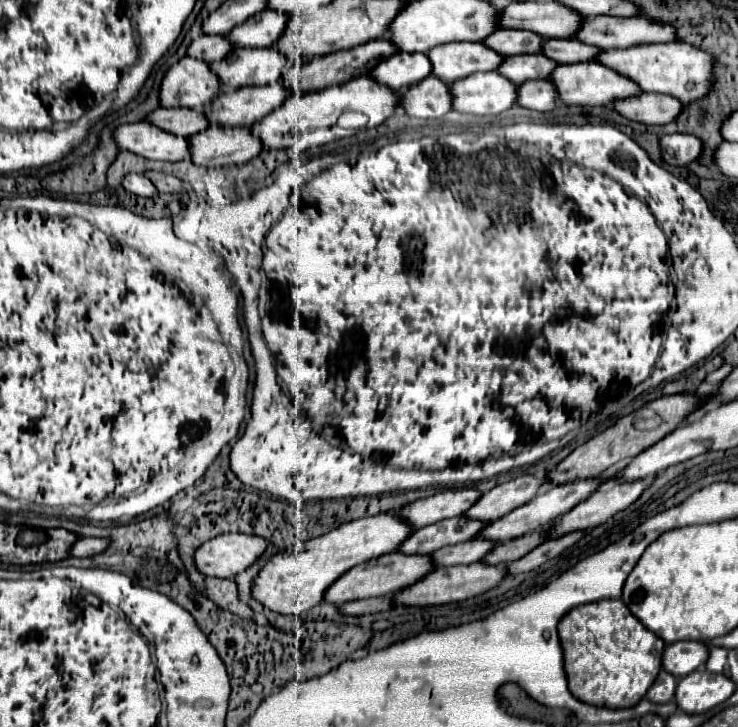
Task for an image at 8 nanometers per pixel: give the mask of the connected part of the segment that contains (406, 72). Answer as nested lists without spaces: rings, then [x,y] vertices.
[[[397,52],[389,60],[383,60],[373,68],[371,76],[381,84],[387,84],[395,92],[411,88],[413,84],[425,80],[433,72],[427,54],[421,52]]]

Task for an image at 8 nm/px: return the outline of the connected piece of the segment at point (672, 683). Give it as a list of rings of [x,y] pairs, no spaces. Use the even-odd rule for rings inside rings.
[[[661,670],[659,676],[657,676],[657,680],[653,682],[653,686],[649,688],[649,692],[647,692],[645,698],[651,700],[651,702],[655,702],[655,704],[665,704],[665,702],[673,700],[675,688],[677,688],[675,676],[669,674],[669,672],[665,672],[665,670]]]

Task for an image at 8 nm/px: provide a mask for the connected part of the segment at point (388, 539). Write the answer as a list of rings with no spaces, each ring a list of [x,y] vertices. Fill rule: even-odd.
[[[383,512],[369,518],[359,518],[339,528],[327,532],[321,538],[313,538],[309,542],[297,544],[285,552],[275,554],[259,572],[255,580],[255,598],[263,602],[269,610],[281,614],[301,614],[323,600],[327,588],[349,572],[353,566],[363,564],[367,560],[397,552],[397,544],[411,536],[413,526],[407,520],[393,512]]]

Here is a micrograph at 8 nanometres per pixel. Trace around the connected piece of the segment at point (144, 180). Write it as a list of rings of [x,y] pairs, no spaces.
[[[127,174],[127,176],[123,178],[123,186],[125,186],[125,190],[129,190],[131,194],[143,196],[143,198],[149,198],[149,196],[153,196],[153,194],[157,192],[155,184],[153,184],[147,176],[143,176],[143,174]]]

